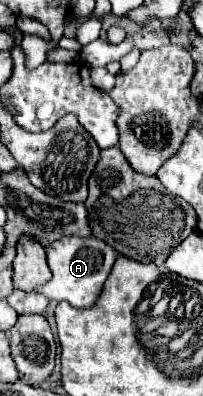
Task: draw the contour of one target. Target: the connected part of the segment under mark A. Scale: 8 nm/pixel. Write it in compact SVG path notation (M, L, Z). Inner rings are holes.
M60 238L50 244L48 248L48 266L52 270L52 280L38 288L40 294L44 294L50 300L66 300L74 308L88 308L98 300L98 294L102 292L102 286L114 266L116 252L104 244L98 238Z

